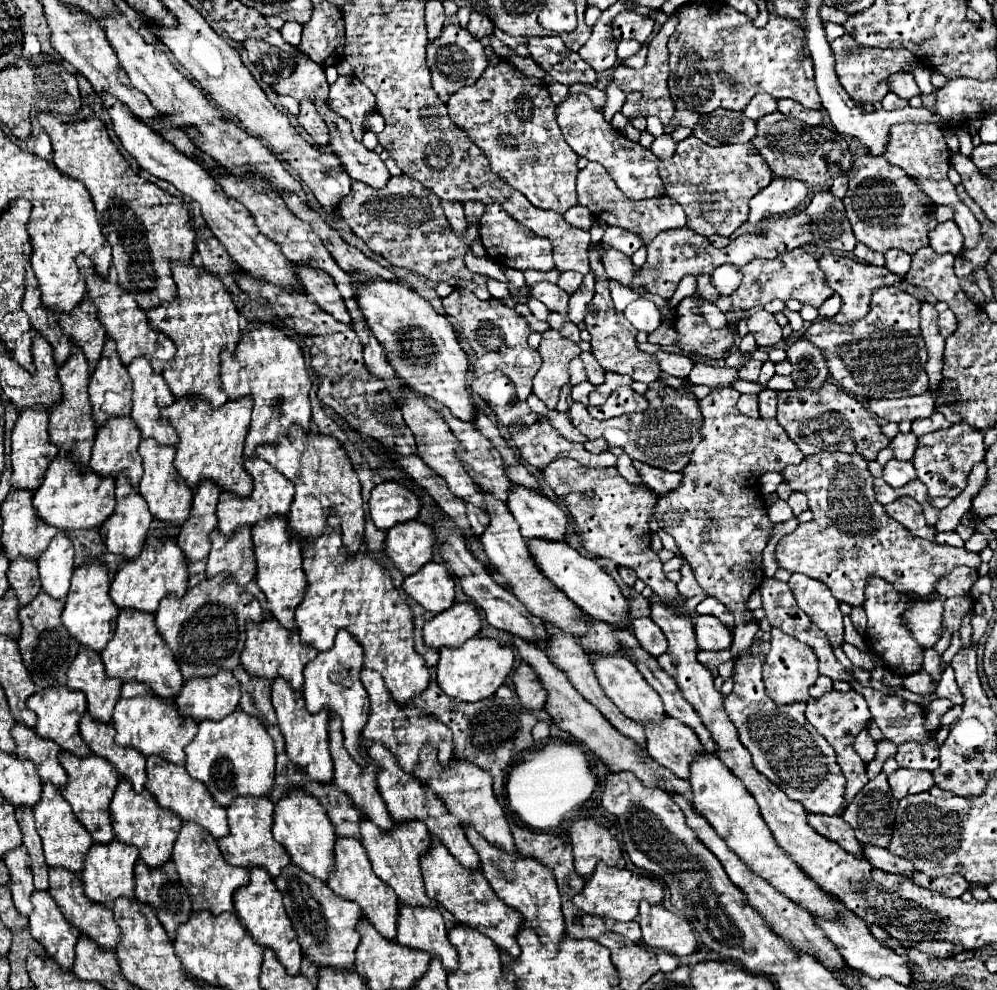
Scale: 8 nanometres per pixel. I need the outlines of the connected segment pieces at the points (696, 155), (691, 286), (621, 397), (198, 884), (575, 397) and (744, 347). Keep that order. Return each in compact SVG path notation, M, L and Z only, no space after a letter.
M694 135L680 141L674 157L660 161L658 169L666 195L682 205L688 227L704 237L730 237L748 219L748 201L772 181L770 169L766 169L752 143L710 147Z
M684 277L684 279L680 281L680 285L678 285L676 293L672 295L672 299L668 299L668 307L670 307L670 309L674 309L674 307L678 305L678 301L680 301L680 299L684 299L684 297L692 295L694 291L696 291L696 277Z
M618 387L608 397L608 401L604 405L600 405L600 407L588 407L588 411L590 411L590 415L594 419L610 419L610 417L642 411L646 407L648 407L648 401L642 395L638 395L630 387Z
M184 823L178 839L174 843L174 853L172 861L176 863L176 869L180 873L182 885L190 893L192 901L192 911L210 911L214 915L220 915L224 911L234 911L232 895L238 887L248 885L248 869L240 869L234 865L228 865L218 849L218 843L206 829L198 827L196 823Z
M580 383L580 385L574 385L572 387L572 391L570 391L570 397L572 397L572 401L578 401L578 403L582 403L582 405L590 405L590 401L588 401L588 395L594 391L596 387L592 385L592 383Z
M748 333L745 335L738 346L738 349L743 352L747 358L742 362L742 365L745 365L745 363L749 360L749 354L757 350L758 346L755 342L755 339L751 333Z

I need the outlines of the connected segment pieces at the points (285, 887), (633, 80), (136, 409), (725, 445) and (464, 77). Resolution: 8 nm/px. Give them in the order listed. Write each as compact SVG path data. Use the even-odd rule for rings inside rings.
M294 863L286 865L282 873L274 879L280 893L284 893L286 913L298 933L298 943L302 945L302 953L312 959L318 967L334 967L334 969L352 969L354 967L354 951L360 943L360 935L356 933L356 923L362 917L362 909L354 901L348 901L336 895L324 881L312 877L310 873L298 869Z
M668 17L668 21L662 25L662 29L652 37L652 41L648 43L648 59L646 59L646 65L642 69L628 69L626 65L618 65L614 69L614 81L620 85L620 87L640 87L640 89L630 89L628 93L628 105L622 109L622 115L628 117L628 119L634 119L638 115L642 117L650 117L650 115L656 115L662 119L664 125L668 125L670 117L674 115L676 107L674 107L674 101L670 97L670 91L668 91L668 39L670 39L670 33L674 33L678 25L678 17Z
M136 357L130 365L128 365L128 373L130 379L134 383L134 395L132 395L132 419L138 423L142 437L152 437L156 439L160 445L178 445L178 435L174 431L174 427L170 425L170 421L162 419L160 409L174 403L176 399L172 397L170 387L166 387L164 377L154 373L150 361L146 357Z
M732 385L716 387L700 401L704 439L682 471L682 485L674 493L658 497L656 505L658 525L676 539L700 587L734 613L736 633L730 647L734 661L750 649L758 631L758 623L744 623L744 619L752 617L746 601L764 579L762 551L774 529L758 489L758 479L768 471L778 471L804 459L802 451L786 437L786 431L776 419L746 417L738 411L736 401L738 391Z
M446 25L442 37L428 45L428 67L432 71L432 87L438 93L440 101L446 103L452 93L462 87L474 85L480 79L482 71L488 67L488 57L482 43L470 31L456 25Z

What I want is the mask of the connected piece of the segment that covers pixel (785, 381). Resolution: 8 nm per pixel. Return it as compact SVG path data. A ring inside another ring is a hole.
M774 375L774 377L770 379L768 389L774 389L774 391L792 391L792 389L796 389L796 383L794 383L790 377Z

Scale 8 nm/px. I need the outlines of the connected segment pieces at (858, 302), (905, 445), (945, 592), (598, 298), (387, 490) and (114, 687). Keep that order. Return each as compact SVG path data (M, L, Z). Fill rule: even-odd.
M824 255L820 259L822 271L826 275L828 285L842 297L842 309L840 313L834 317L836 323L850 323L850 321L858 321L868 315L870 310L870 301L872 293L880 287L890 287L896 283L902 283L904 279L890 273L886 267L872 267L860 261L854 261L850 257L838 257L838 255Z
M898 433L892 441L890 447L894 449L894 457L900 461L912 461L914 459L914 451L918 447L918 437L914 433Z
M954 567L950 573L938 579L936 593L942 597L954 597L954 595L968 595L970 587L978 579L976 569L972 567Z
M592 249L590 251L590 269L596 275L596 295L588 303L586 317L584 317L586 329L592 335L592 341L590 341L592 343L592 353L594 353L596 361L604 367L604 371L630 375L634 381L640 381L640 383L648 385L648 383L652 383L660 377L658 359L654 355L646 355L646 353L638 351L638 347L636 347L636 333L638 331L626 321L626 317L622 313L618 313L614 309L612 297L610 297L610 291L608 291L608 279L606 279L606 273L602 269L602 261L598 261L598 257L600 257L600 251Z
M388 481L372 489L370 501L370 515L378 529L392 529L398 523L406 523L418 517L420 513L420 499L418 495L398 481Z
M80 649L78 657L68 669L66 685L74 691L84 691L88 699L88 711L94 719L104 723L112 721L112 711L120 699L122 681L106 675L104 663L98 651Z

